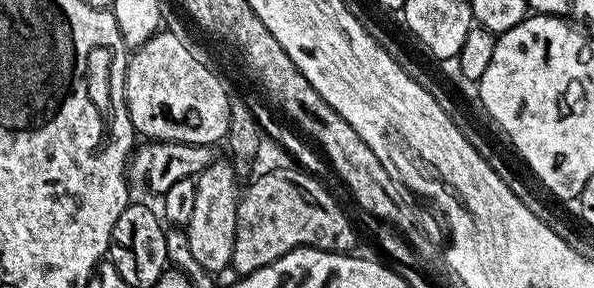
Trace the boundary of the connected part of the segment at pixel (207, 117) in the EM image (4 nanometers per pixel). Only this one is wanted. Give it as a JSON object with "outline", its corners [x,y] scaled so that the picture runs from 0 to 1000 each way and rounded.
{"outline":[[[268,108],[224,174],[209,288],[217,410],[227,458],[247,486],[362,507],[386,455],[387,323],[318,163],[290,115]]]}

